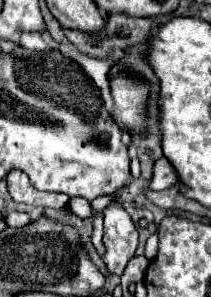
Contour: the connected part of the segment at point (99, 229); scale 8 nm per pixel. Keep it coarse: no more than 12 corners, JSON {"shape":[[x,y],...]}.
{"shape":[[97,213],[93,223],[92,243],[99,255],[105,252],[103,215]]}

